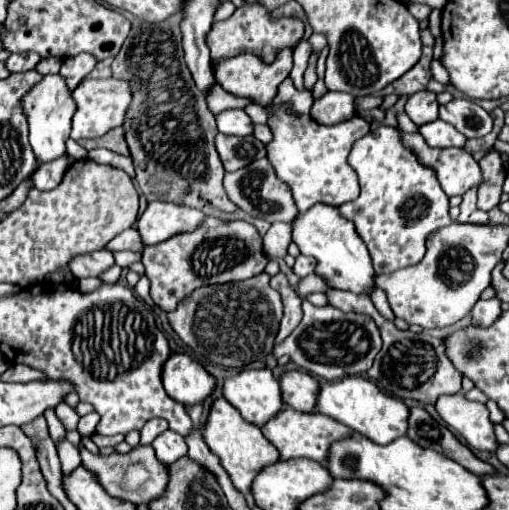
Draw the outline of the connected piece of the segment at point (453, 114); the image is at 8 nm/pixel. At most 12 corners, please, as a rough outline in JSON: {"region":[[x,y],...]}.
{"region":[[471,99],[441,105],[439,119],[469,139],[493,127],[489,113]]}

